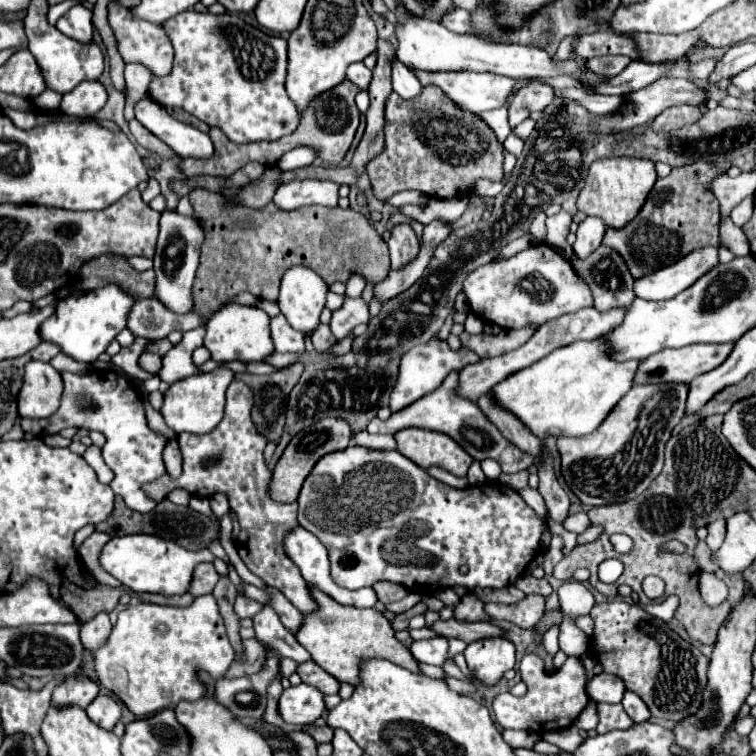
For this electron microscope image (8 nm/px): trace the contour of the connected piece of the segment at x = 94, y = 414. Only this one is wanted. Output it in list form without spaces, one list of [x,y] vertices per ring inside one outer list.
[[[101,370],[90,371],[85,376],[65,372],[63,384],[65,384],[65,390],[63,390],[59,412],[49,416],[47,422],[23,418],[21,420],[23,430],[33,432],[37,436],[57,434],[67,426],[101,432],[107,438],[103,446],[103,460],[115,474],[111,482],[113,492],[119,494],[131,510],[143,512],[143,514],[151,512],[157,506],[157,502],[153,502],[153,498],[145,494],[143,486],[149,482],[155,482],[167,472],[163,462],[163,450],[167,446],[167,440],[163,434],[149,428],[144,404],[136,387],[131,390],[131,383],[124,380],[118,373],[113,371],[101,373]]]

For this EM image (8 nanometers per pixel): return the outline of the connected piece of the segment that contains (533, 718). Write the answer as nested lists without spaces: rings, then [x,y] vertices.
[[[527,654],[521,660],[521,678],[527,684],[527,694],[517,698],[513,694],[499,694],[493,700],[493,712],[501,728],[509,730],[529,730],[543,734],[545,726],[549,728],[567,728],[571,726],[579,712],[583,710],[583,692],[585,692],[585,664],[577,656],[569,656],[561,670],[547,672],[543,670],[543,660],[537,654]]]

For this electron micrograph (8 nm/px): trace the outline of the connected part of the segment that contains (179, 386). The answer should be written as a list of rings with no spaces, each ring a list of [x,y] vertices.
[[[221,366],[213,372],[201,372],[197,376],[183,378],[179,382],[173,382],[169,392],[165,394],[165,404],[161,408],[161,414],[165,418],[165,424],[175,432],[193,432],[193,434],[205,434],[211,432],[223,418],[223,406],[225,406],[225,390],[235,378],[235,372]]]

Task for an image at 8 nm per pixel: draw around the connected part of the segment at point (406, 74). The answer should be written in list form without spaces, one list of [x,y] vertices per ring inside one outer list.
[[[393,58],[391,62],[391,68],[393,68],[393,90],[401,96],[401,98],[415,98],[419,92],[421,92],[421,84],[419,80],[415,78],[415,74],[397,58]]]

